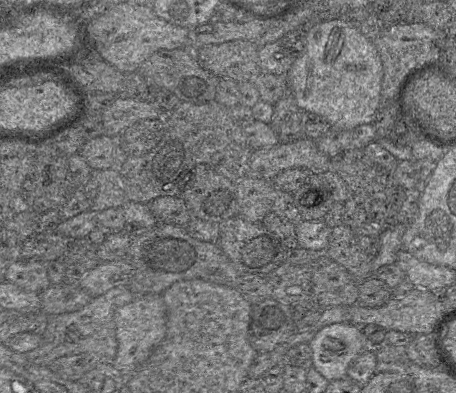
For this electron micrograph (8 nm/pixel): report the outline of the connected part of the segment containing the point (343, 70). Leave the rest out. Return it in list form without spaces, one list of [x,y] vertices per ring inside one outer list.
[[[326,19],[307,27],[306,46],[285,75],[303,112],[324,118],[332,129],[352,130],[373,123],[381,104],[383,66],[373,41],[343,19]]]

